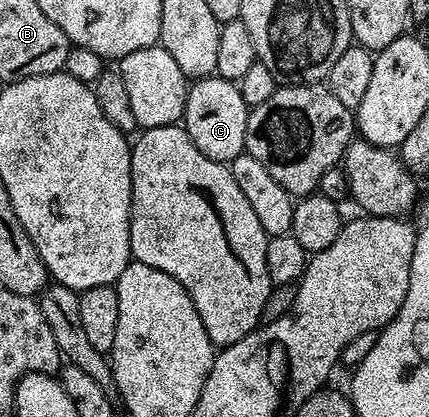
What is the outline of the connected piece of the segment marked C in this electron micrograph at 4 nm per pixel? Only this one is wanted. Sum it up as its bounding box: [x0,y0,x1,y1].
[183,76,250,164]

